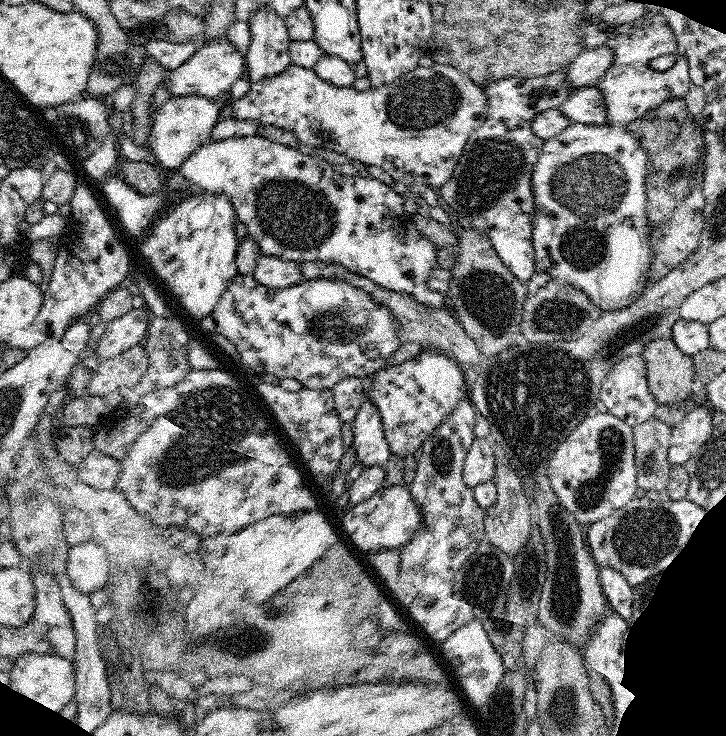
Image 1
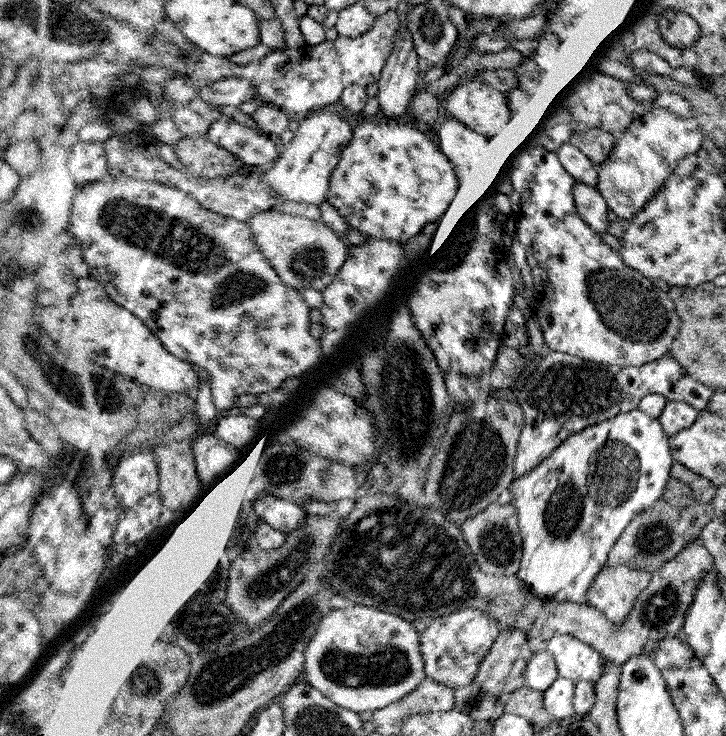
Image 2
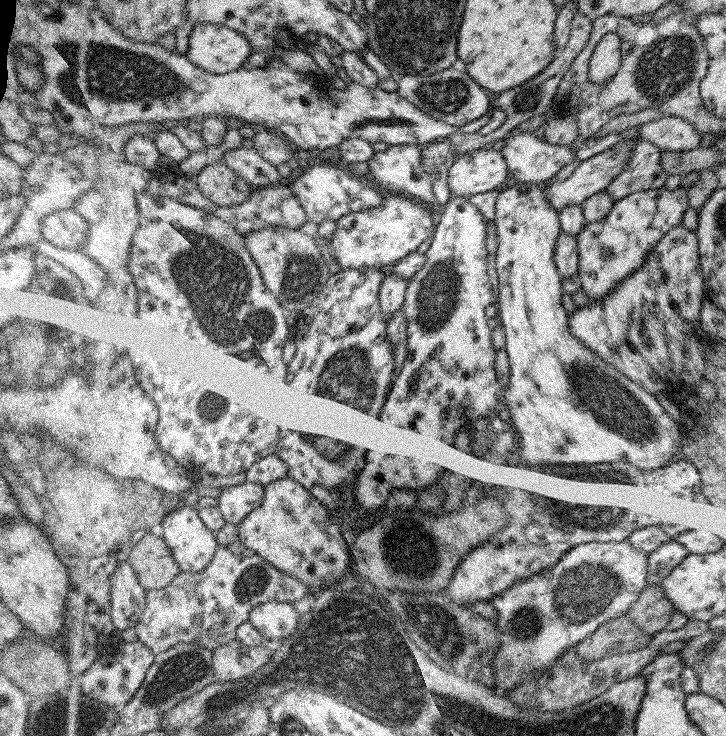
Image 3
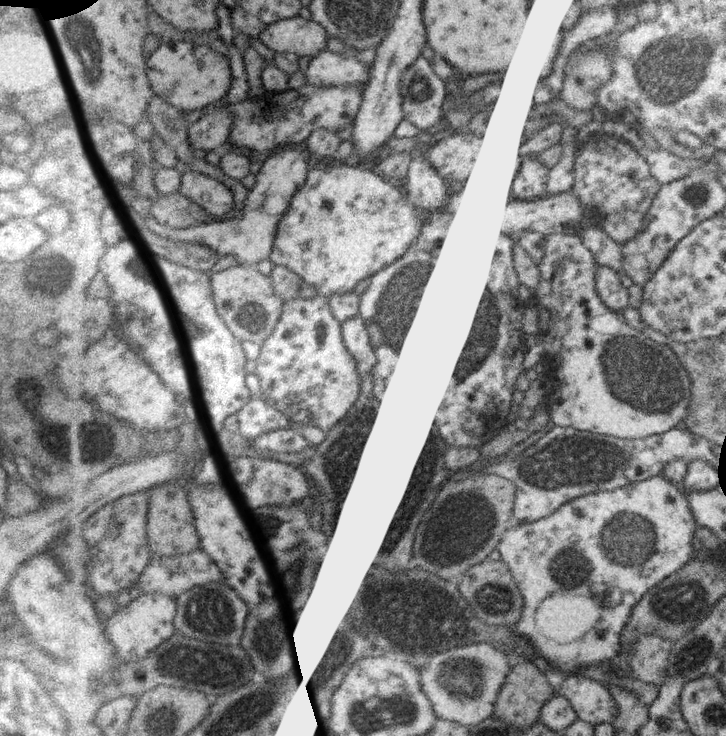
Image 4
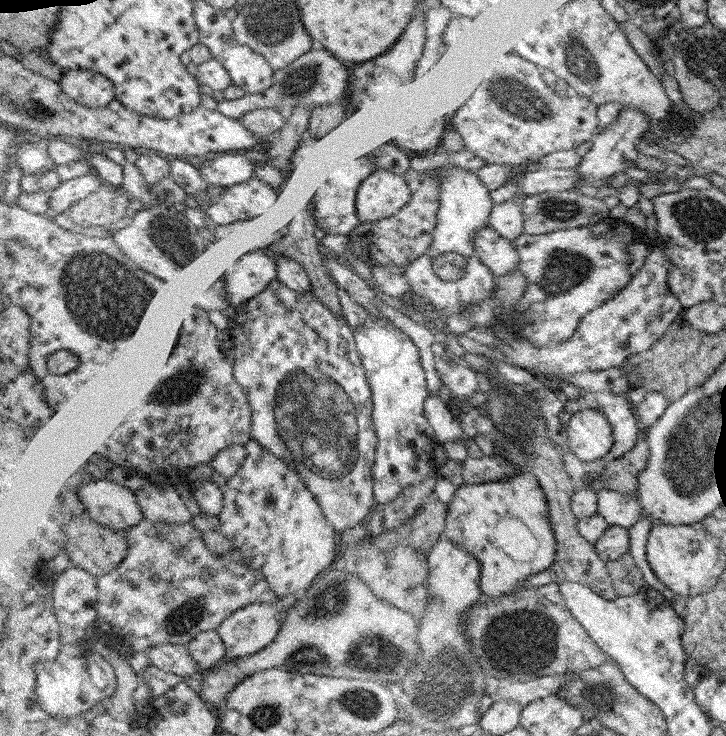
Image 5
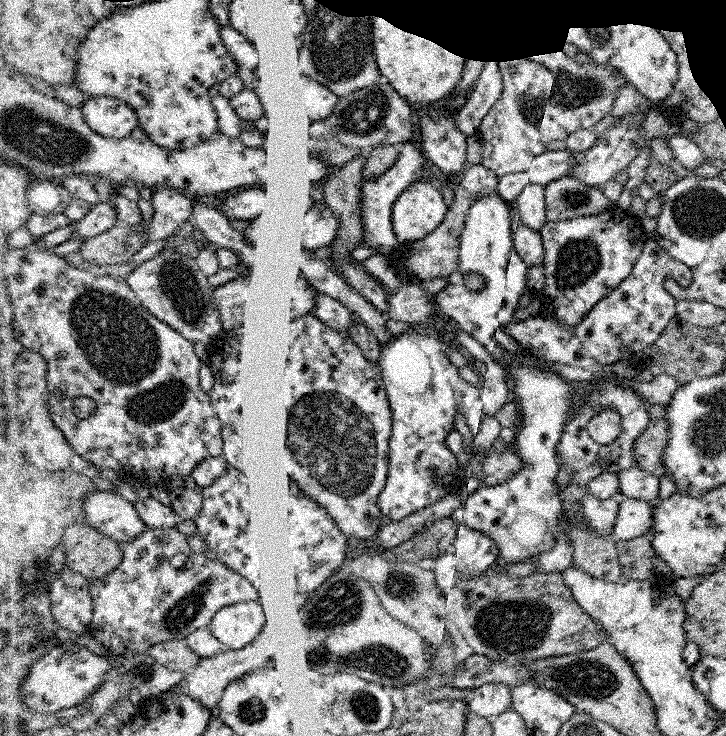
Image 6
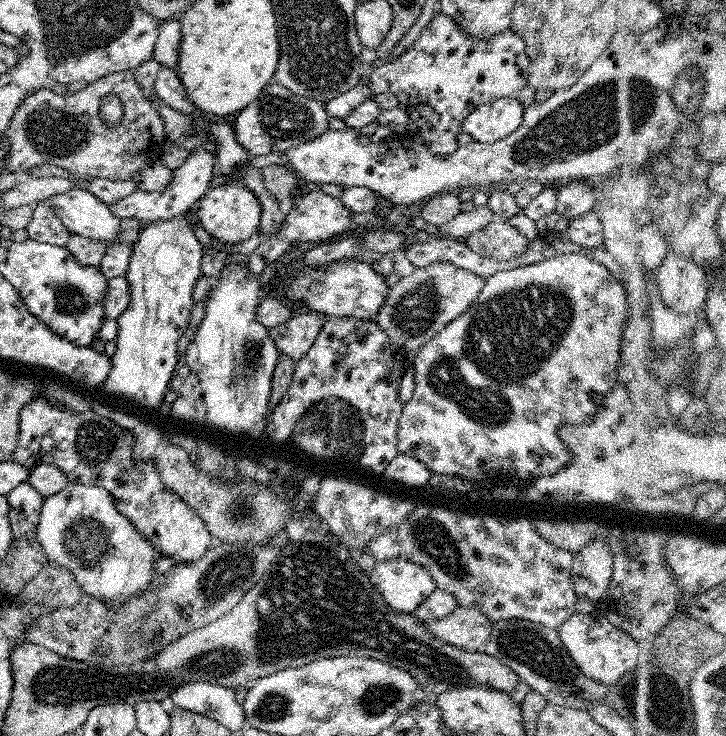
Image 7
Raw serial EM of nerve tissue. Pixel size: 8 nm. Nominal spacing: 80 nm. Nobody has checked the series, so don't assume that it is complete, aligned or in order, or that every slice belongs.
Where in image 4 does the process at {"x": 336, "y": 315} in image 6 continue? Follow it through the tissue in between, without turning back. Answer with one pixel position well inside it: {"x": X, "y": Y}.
{"x": 356, "y": 331}

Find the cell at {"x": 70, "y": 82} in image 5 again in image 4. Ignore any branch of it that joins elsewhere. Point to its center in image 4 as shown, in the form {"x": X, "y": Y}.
{"x": 192, "y": 77}

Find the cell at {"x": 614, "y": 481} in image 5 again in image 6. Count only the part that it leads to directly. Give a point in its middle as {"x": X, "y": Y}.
{"x": 650, "y": 449}

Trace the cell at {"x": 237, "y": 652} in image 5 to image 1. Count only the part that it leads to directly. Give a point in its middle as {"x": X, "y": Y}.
{"x": 482, "y": 463}

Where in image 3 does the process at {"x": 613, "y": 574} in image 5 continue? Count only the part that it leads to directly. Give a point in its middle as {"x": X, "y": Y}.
{"x": 651, "y": 609}

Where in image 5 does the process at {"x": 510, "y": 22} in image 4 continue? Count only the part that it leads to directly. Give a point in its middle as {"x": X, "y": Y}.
{"x": 358, "y": 3}

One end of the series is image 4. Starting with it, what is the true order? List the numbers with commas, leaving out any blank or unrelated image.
4, 2, 1, 3, 7, 6, 5

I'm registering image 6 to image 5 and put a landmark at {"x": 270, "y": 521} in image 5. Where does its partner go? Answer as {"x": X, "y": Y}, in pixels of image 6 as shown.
{"x": 245, "y": 530}

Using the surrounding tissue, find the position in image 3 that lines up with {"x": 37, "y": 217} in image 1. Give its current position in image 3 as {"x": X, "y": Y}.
{"x": 325, "y": 48}

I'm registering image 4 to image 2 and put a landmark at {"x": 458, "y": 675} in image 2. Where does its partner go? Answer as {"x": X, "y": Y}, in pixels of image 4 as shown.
{"x": 470, "y": 711}

